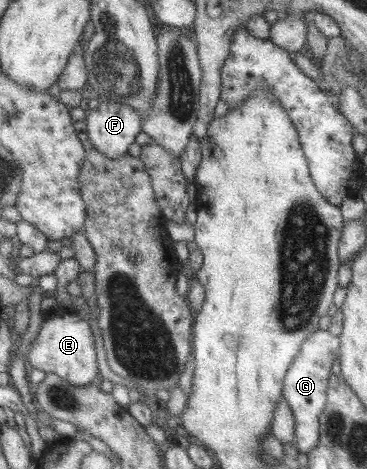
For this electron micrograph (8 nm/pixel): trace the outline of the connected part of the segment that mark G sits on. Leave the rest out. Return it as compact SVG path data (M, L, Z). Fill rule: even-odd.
M315 329L313 333L307 335L301 343L297 355L289 365L285 373L282 384L282 398L287 401L289 410L294 418L294 435L293 445L299 453L306 453L317 446L319 438L319 414L326 405L326 390L328 387L329 377L331 376L331 366L335 358L340 358L338 336L331 336L326 330Z

